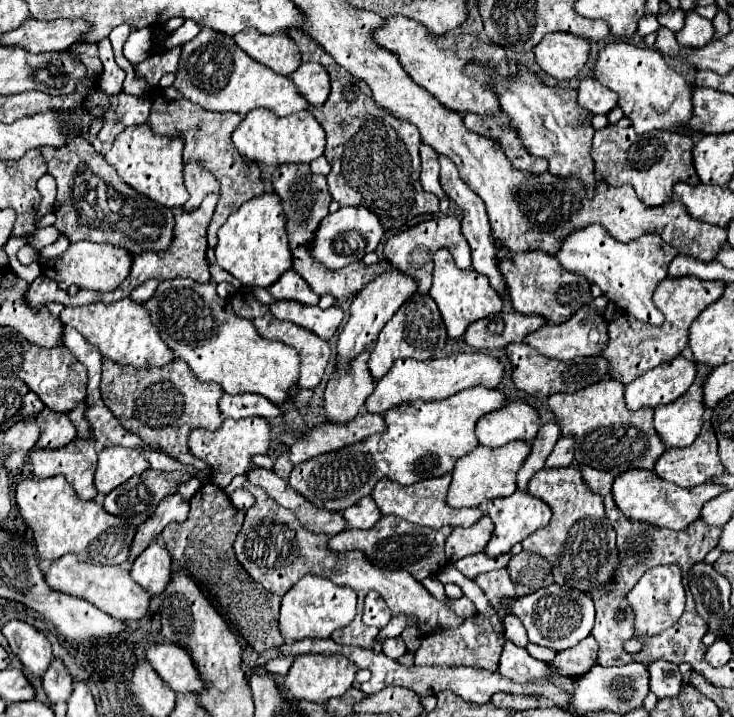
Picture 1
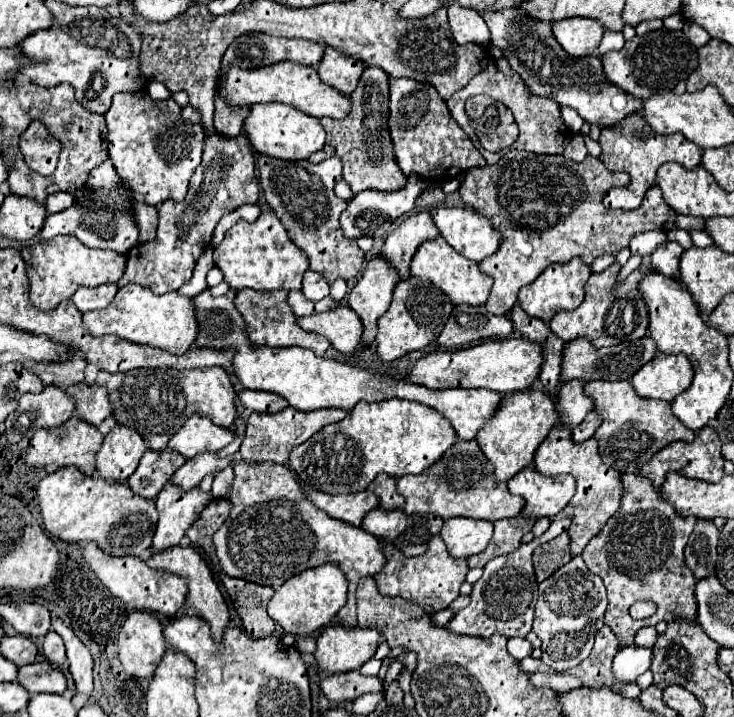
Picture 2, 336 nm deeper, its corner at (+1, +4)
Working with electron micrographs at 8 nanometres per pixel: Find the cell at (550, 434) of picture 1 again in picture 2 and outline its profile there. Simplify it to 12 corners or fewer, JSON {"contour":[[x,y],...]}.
{"contour":[[568,380],[556,398],[560,420],[576,428],[594,400],[584,382]]}

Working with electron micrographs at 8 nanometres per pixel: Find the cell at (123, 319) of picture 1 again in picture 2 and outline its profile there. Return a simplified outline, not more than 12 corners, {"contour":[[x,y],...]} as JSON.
{"contour":[[136,284],[86,312],[96,336],[188,352],[194,300]]}

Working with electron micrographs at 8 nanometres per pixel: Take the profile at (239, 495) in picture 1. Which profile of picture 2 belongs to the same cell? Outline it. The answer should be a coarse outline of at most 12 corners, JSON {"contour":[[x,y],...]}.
{"contour":[[252,412],[240,458],[288,462],[288,452],[348,412]]}

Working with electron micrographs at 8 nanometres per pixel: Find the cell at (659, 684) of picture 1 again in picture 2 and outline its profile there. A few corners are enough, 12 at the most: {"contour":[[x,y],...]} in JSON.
{"contour":[[656,628],[638,630],[634,642],[638,646],[654,646]]}

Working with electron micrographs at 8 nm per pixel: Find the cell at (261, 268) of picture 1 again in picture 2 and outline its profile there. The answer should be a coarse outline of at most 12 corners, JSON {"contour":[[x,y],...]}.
{"contour":[[272,212],[214,248],[232,290],[300,290],[308,256]]}

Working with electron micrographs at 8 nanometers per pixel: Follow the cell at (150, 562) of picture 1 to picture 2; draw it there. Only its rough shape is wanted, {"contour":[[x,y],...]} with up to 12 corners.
{"contour":[[168,482],[156,496],[160,518],[150,550],[180,544],[210,500],[200,488]]}

